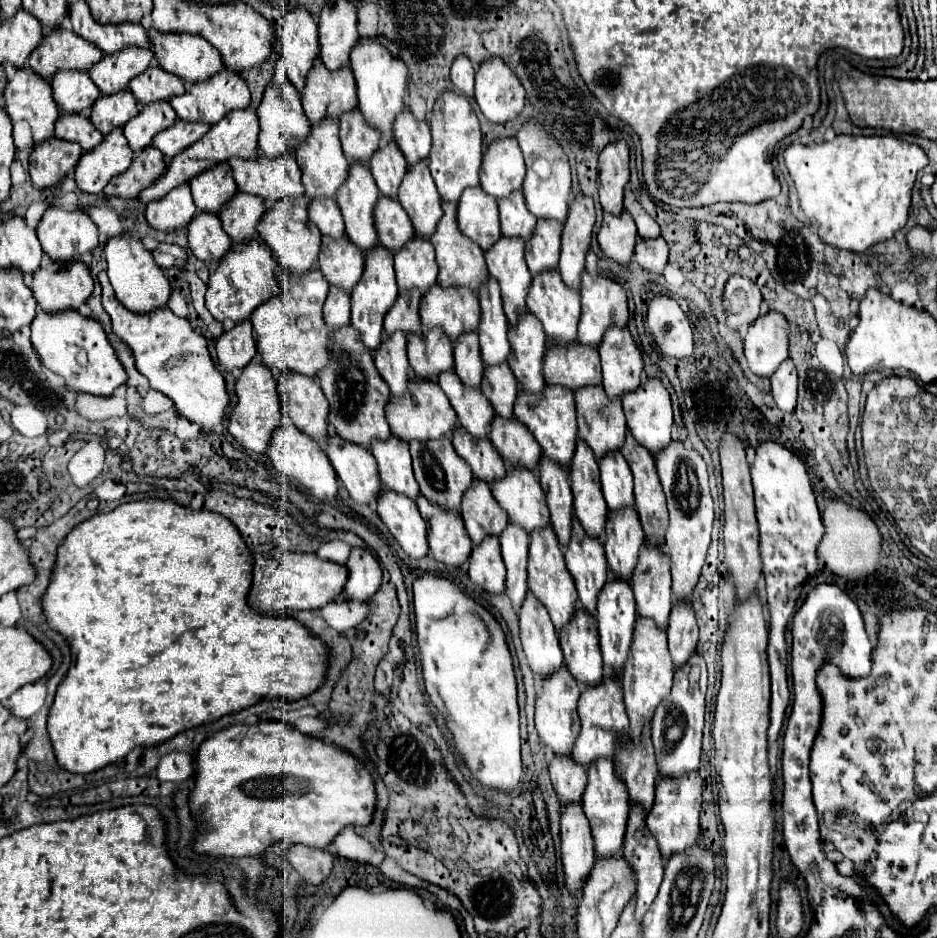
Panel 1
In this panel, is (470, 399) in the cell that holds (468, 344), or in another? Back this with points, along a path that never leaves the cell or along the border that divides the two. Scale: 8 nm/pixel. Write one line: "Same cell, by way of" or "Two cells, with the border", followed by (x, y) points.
Two cells, with the border (454, 371), (458, 375), (458, 378), (462, 381), (462, 384), (464, 386), (467, 386), (468, 388), (480, 389)

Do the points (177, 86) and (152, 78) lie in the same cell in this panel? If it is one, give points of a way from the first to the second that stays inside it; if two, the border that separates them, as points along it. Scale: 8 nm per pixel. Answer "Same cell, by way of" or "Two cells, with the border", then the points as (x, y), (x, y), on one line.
Same cell, by way of (163, 83)

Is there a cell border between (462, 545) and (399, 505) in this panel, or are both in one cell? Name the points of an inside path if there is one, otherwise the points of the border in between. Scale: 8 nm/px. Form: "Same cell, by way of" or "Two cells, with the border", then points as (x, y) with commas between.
Two cells, with the border (415, 501), (418, 510), (420, 511), (422, 518), (424, 519), (424, 522), (426, 522), (427, 524), (427, 541), (429, 546), (429, 554)

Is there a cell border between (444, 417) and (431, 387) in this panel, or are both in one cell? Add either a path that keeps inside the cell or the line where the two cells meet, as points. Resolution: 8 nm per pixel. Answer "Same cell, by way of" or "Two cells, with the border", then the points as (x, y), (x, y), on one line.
Same cell, by way of (438, 402)

